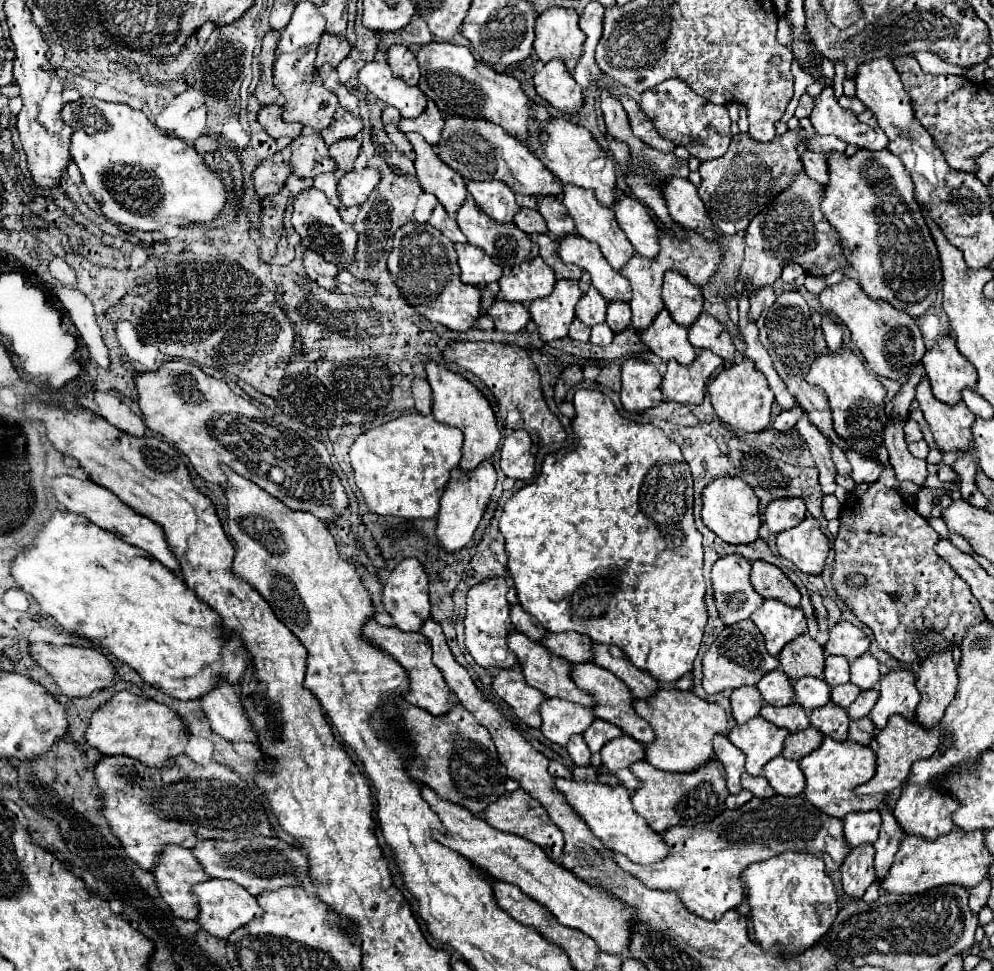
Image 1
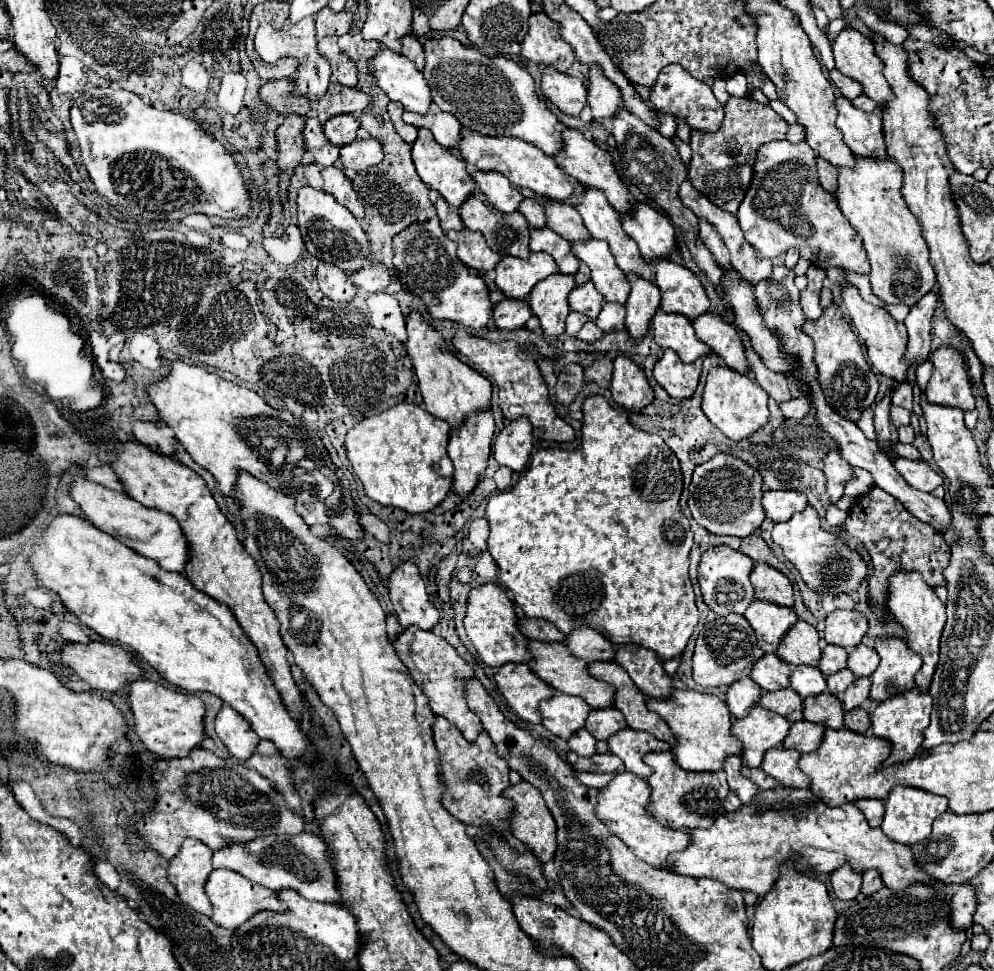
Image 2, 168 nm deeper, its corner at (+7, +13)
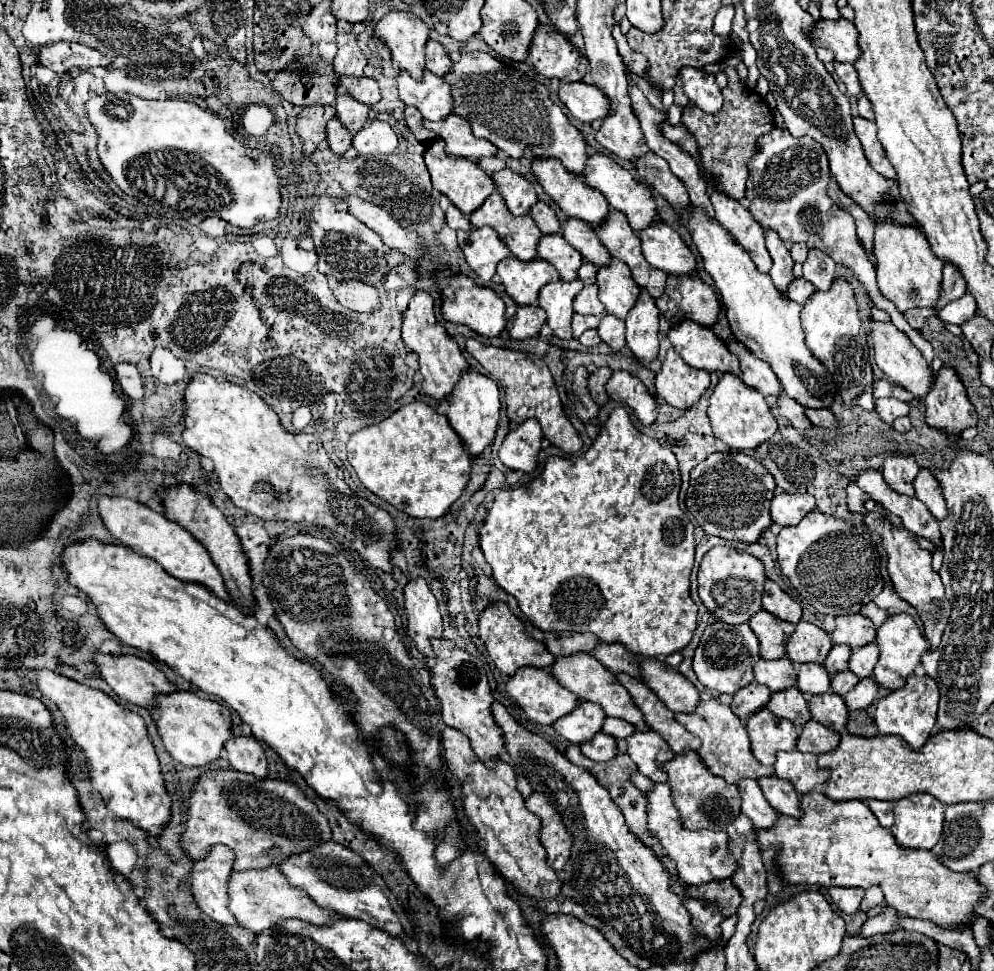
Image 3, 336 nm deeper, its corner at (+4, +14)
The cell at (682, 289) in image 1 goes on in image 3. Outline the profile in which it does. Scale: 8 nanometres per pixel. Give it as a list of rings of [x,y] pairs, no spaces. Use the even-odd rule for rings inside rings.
[[[669,275],[661,297],[655,299],[663,317],[671,323],[691,319],[699,325],[713,325],[719,315],[715,291],[697,275]]]

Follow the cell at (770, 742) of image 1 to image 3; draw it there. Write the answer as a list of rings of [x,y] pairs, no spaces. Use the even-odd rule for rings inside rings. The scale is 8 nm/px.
[[[767,707],[759,709],[747,721],[747,731],[751,737],[751,751],[763,765],[773,765],[777,751],[793,751],[799,737],[791,721],[775,717]]]

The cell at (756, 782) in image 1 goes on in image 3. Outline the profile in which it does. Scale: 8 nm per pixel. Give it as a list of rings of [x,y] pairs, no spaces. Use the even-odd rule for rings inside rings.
[[[761,777],[759,785],[763,789],[765,799],[777,813],[801,817],[799,793],[793,789],[793,785],[789,785],[789,781],[779,779],[779,777]]]

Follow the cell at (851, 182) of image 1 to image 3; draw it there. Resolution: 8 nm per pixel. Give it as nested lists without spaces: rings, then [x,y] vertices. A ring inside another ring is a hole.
[[[885,199],[875,205],[873,221],[875,221],[875,239],[873,239],[873,255],[877,257],[877,287],[895,307],[905,313],[913,307],[933,307],[939,297],[941,287],[941,269],[943,261],[933,257],[929,249],[929,241],[925,241],[923,229],[915,225],[897,225],[893,221],[893,199]]]

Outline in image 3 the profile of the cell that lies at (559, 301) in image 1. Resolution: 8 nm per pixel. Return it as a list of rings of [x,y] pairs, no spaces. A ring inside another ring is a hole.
[[[579,279],[575,281],[557,281],[541,287],[539,305],[547,313],[547,325],[553,329],[553,335],[559,339],[571,339],[571,317],[573,317],[573,299],[583,289]]]

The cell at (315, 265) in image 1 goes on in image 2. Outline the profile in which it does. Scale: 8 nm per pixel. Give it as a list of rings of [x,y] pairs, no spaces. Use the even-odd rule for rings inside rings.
[[[328,262],[318,264],[316,276],[320,282],[320,290],[334,302],[350,302],[358,292],[350,278],[336,266],[330,266]]]

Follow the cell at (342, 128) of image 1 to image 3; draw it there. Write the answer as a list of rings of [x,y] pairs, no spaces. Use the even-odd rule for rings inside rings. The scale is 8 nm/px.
[[[341,77],[337,83],[337,89],[341,93],[349,93],[349,97],[365,103],[365,105],[375,105],[381,95],[379,95],[379,87],[377,81],[369,79],[369,77]]]

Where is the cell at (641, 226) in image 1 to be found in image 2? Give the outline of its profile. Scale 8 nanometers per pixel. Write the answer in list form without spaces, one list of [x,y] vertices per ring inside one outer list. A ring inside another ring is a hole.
[[[634,204],[634,210],[622,216],[624,232],[638,242],[646,260],[668,258],[676,252],[676,232],[666,214],[660,214],[648,204]]]

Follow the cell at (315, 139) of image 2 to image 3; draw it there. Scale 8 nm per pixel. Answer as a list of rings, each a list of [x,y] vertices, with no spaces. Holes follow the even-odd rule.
[[[333,117],[325,127],[325,141],[329,143],[329,149],[335,155],[345,155],[345,151],[351,147],[351,133],[339,123],[337,117]]]

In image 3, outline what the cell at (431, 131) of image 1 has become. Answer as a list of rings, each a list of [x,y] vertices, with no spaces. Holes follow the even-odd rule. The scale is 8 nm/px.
[[[449,115],[449,117],[445,117],[445,121],[437,121],[437,123],[423,121],[423,127],[431,129],[439,137],[443,137],[443,141],[447,143],[445,151],[449,155],[457,155],[457,157],[475,161],[479,157],[491,157],[497,153],[497,147],[493,143],[473,135],[469,121],[459,115]]]

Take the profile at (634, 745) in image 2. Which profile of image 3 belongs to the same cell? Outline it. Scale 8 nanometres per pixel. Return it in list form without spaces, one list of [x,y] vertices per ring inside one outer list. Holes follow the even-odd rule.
[[[635,731],[629,735],[627,755],[651,781],[667,781],[667,773],[661,769],[661,765],[675,757],[665,739],[655,731]]]

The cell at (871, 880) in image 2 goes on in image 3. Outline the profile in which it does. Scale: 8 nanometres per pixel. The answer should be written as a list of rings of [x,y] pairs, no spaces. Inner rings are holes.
[[[873,887],[873,889],[867,889],[867,893],[865,893],[863,901],[861,901],[861,911],[867,911],[867,909],[871,909],[875,905],[883,905],[883,893],[881,893],[881,889]]]

